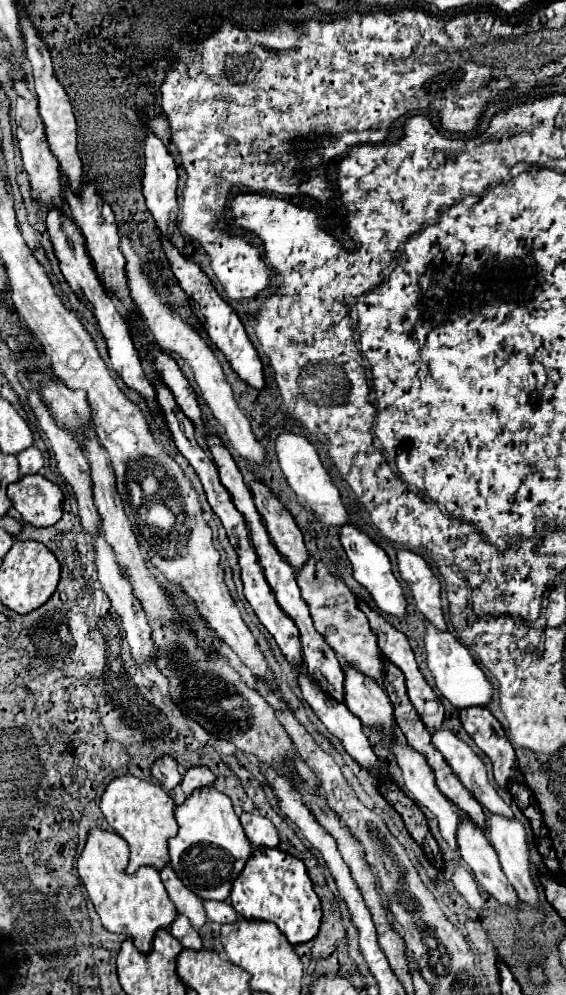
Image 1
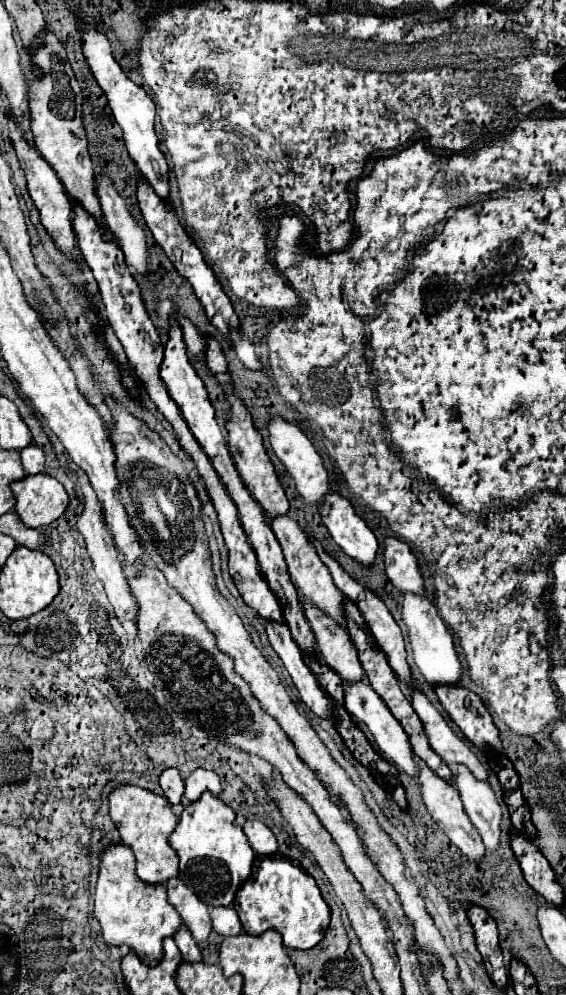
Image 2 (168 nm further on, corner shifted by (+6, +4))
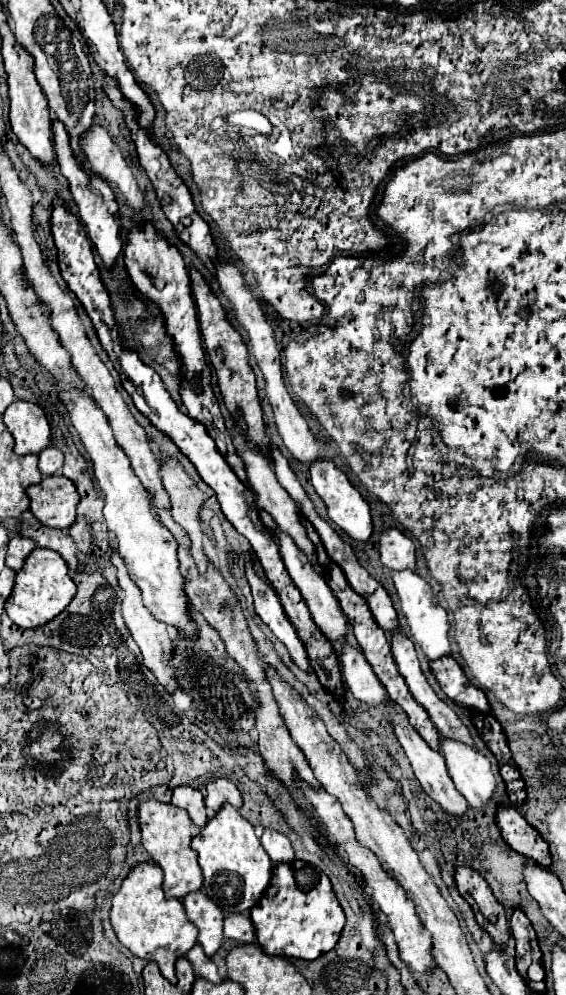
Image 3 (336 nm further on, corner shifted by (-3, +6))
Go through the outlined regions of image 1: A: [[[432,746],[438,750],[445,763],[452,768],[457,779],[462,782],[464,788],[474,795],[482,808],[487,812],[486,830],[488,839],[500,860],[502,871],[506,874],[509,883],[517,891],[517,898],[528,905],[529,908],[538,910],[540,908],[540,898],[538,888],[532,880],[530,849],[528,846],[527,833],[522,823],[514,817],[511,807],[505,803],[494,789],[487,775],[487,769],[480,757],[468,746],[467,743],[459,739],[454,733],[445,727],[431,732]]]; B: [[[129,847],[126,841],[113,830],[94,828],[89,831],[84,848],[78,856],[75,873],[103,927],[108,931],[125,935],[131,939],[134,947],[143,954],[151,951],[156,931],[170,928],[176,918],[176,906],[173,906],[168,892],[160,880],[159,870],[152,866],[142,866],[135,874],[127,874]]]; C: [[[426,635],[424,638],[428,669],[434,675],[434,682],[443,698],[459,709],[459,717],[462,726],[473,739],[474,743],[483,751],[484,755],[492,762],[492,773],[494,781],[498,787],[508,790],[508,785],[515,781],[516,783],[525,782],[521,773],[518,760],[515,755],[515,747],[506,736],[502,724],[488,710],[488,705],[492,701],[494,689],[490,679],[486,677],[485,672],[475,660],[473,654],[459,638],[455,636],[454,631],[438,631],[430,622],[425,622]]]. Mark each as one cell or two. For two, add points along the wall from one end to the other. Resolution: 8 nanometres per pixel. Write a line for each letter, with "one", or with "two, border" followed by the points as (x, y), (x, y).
A: two, border (487, 814), (495, 813), (514, 819)
B: one
C: two, border (487, 708), (485, 706), (467, 706), (459, 710)

